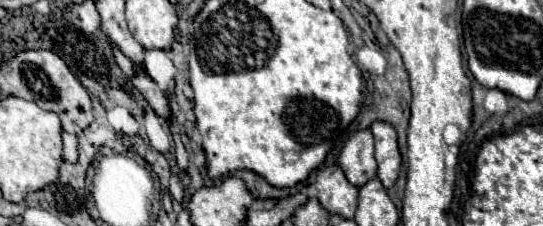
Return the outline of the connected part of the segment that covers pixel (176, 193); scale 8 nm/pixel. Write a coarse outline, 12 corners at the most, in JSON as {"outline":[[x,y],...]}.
{"outline":[[172,174],[169,191],[174,199],[182,200],[184,189],[180,176]]}

